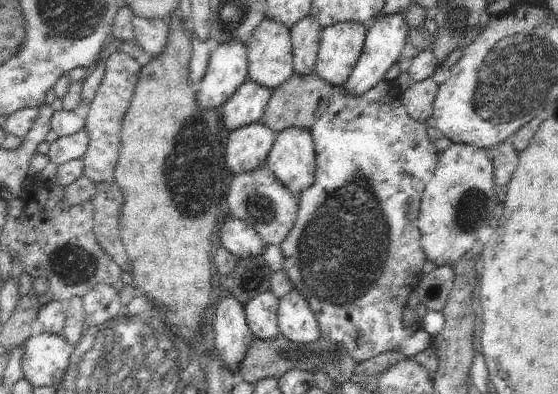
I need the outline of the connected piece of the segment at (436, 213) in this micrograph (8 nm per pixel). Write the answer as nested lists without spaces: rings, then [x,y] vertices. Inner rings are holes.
[[[453,143],[449,149],[439,153],[433,178],[420,200],[418,219],[421,247],[427,253],[428,261],[433,261],[438,267],[453,266],[474,246],[487,239],[484,232],[490,225],[491,214],[500,207],[496,190],[494,166],[488,150]]]

